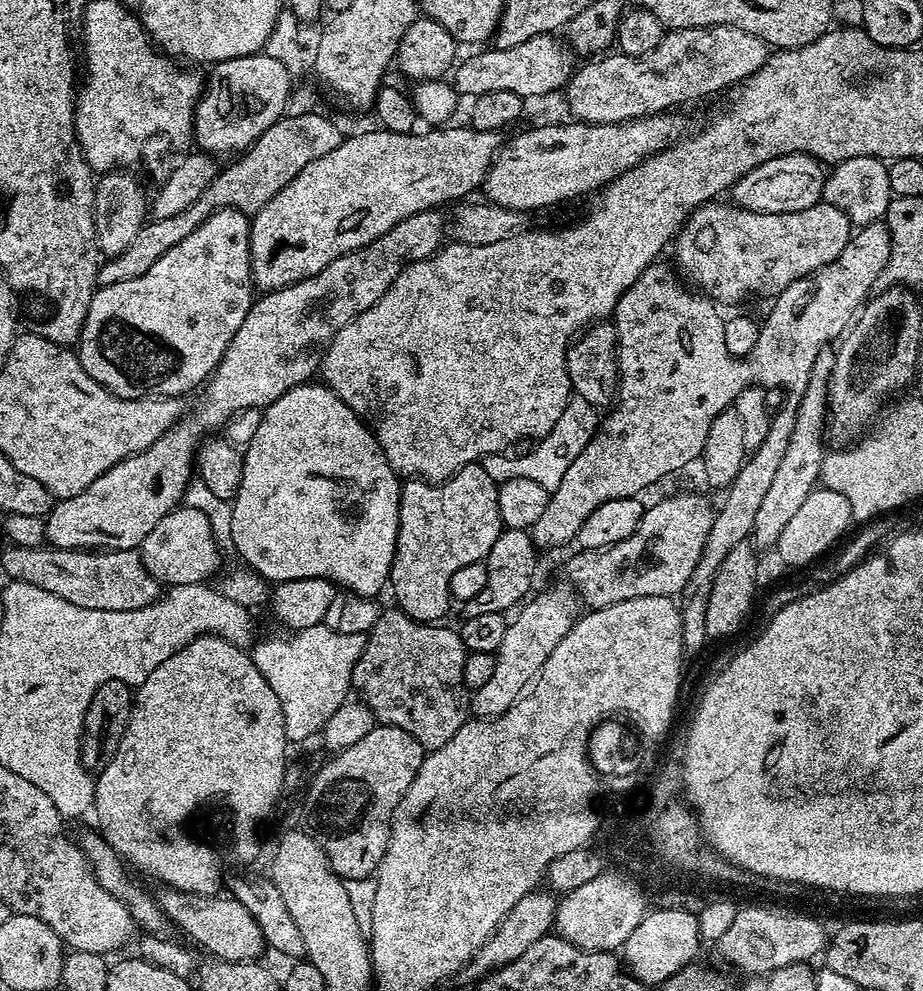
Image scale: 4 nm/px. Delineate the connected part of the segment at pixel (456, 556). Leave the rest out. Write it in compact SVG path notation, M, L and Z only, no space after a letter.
M483 463L468 464L460 471L455 472L443 482L429 482L419 478L408 478L403 481L400 489L400 525L398 526L398 538L396 539L396 553L392 563L392 575L390 577L390 592L396 595L395 603L401 612L406 613L409 618L417 622L440 622L448 612L448 583L452 580L455 572L460 572L463 568L468 568L471 564L479 565L492 551L494 542L498 539L502 531L500 515L498 514L498 484L486 474Z

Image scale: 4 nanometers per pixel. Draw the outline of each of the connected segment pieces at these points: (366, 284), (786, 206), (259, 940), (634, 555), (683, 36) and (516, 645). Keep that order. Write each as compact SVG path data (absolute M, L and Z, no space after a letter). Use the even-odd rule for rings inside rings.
M439 211L419 212L386 230L374 242L354 250L350 254L342 254L330 262L318 274L308 276L296 284L287 284L285 288L273 288L265 291L264 296L253 303L246 314L242 326L238 326L238 334L230 338L224 356L216 371L212 373L203 389L204 397L196 404L196 409L187 416L181 415L171 428L146 449L133 456L127 456L118 462L106 474L94 478L82 494L74 494L74 498L56 500L44 520L44 535L47 543L53 548L75 548L77 550L111 550L113 548L139 549L140 545L158 526L166 514L170 514L183 501L184 492L194 479L192 463L196 460L196 451L200 448L204 436L216 432L231 416L244 412L247 408L263 410L282 394L286 394L294 386L307 384L317 375L322 364L324 349L336 337L338 330L351 322L359 312L370 310L390 290L394 278L406 267L428 256L439 252L446 240L446 220Z
M791 152L762 162L730 189L730 200L735 207L754 210L758 214L790 214L810 210L810 206L824 199L826 168L807 152Z
M161 887L159 891L154 899L166 914L169 925L176 927L177 924L194 943L201 944L209 952L209 957L242 964L259 961L260 955L266 952L262 930L258 930L258 924L250 918L250 912L237 900L191 896L189 892L179 892L177 888Z
M678 494L650 504L639 528L622 542L601 549L577 551L566 564L570 585L589 609L605 608L630 598L679 595L694 572L710 534L714 504L696 494Z
M710 26L709 28L678 28L675 30L665 31L664 40L658 42L658 46L652 52L647 52L644 56L626 56L623 54L604 54L599 58L589 59L587 62L573 71L567 85L566 93L568 92L568 108L573 112L577 121L586 124L624 124L627 120L637 120L643 116L658 116L661 112L667 112L675 109L676 104L688 104L691 100L700 100L703 96L712 96L715 92L723 93L725 90L731 89L733 86L740 83L741 80L750 78L756 73L761 66L767 62L770 55L770 45L762 38L758 38L754 34L750 34L746 30L738 30L738 26Z
M571 591L538 592L515 613L516 617L513 615L509 619L506 638L502 638L502 646L494 653L494 674L486 681L486 686L471 693L470 708L471 711L472 708L476 711L473 713L477 717L491 718L513 711L512 703L516 699L517 703L525 695L529 685L539 677L540 668L554 650L554 646L558 646L558 642L562 642L562 638L566 638L566 634L572 629L574 617L577 615L577 597Z

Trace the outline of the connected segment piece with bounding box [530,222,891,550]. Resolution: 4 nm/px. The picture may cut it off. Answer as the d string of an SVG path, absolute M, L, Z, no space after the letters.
M877 222L863 225L849 240L842 254L834 258L834 262L822 266L822 270L806 278L795 280L771 301L772 309L769 310L768 317L762 320L758 342L754 350L743 358L732 356L728 352L724 337L725 317L716 313L717 305L699 291L691 287L683 288L676 281L677 273L671 267L668 269L661 262L649 264L616 303L614 323L620 383L614 403L607 413L609 416L599 421L595 434L588 439L578 458L570 462L566 474L562 474L560 485L551 489L546 510L542 510L542 514L538 514L538 518L532 523L532 543L540 550L560 548L568 543L571 545L582 522L586 522L586 518L590 518L590 514L594 514L598 506L618 498L639 497L643 488L648 488L651 484L658 483L663 476L686 467L695 456L697 459L704 451L706 434L714 418L733 407L742 390L753 386L763 386L765 389L782 388L787 399L799 402L810 382L810 370L818 354L833 343L832 339L835 341L845 335L846 329L869 299L890 258L890 252L891 234L887 224Z

